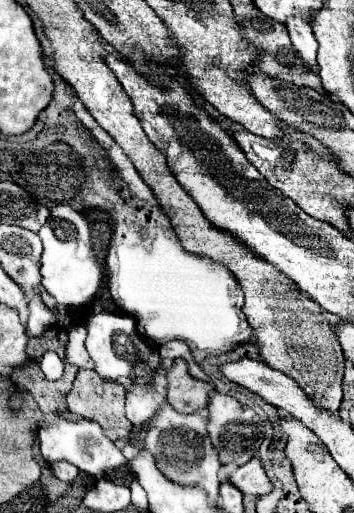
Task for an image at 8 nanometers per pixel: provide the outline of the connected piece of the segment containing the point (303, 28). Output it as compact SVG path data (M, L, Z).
M295 16L295 18L287 20L287 30L289 30L291 42L293 42L297 54L301 56L303 64L307 66L307 70L315 70L317 68L317 40L313 36L311 26L301 16Z

